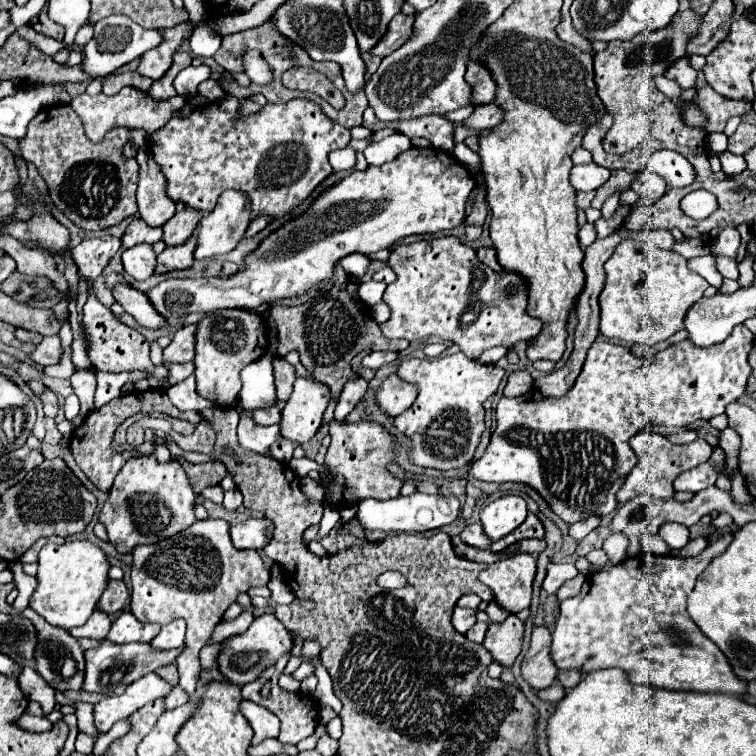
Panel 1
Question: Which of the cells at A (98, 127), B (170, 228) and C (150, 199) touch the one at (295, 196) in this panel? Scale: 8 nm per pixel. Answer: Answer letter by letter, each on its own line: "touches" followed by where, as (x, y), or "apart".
A: touches (162, 126)
B: touches (195, 210)
C: touches (161, 174)

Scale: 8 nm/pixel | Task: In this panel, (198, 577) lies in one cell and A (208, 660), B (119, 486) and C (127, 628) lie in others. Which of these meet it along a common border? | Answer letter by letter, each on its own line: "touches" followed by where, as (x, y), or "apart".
A: touches (199, 657)
B: touches (164, 539)
C: touches (143, 621)

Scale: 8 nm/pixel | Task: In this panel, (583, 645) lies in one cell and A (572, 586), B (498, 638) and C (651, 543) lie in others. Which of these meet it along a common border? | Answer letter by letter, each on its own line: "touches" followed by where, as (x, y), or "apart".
A: touches (577, 593)
B: apart
C: touches (655, 553)

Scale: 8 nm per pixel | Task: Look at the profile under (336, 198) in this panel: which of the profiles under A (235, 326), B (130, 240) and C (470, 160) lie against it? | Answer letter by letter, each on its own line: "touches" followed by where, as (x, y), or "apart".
A: touches (232, 308)
B: apart
C: touches (462, 164)

